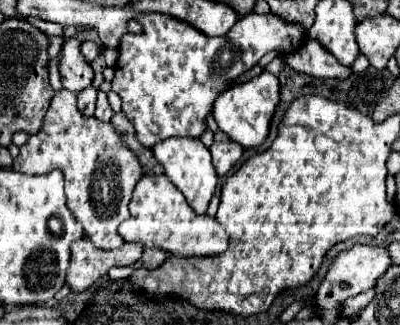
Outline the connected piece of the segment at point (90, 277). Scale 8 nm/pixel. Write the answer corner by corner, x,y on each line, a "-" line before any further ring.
77,240
71,244
71,262
65,282
71,292
89,290
101,276
105,276
115,266
133,266
143,254
137,244
123,244
115,252
99,252
89,240

